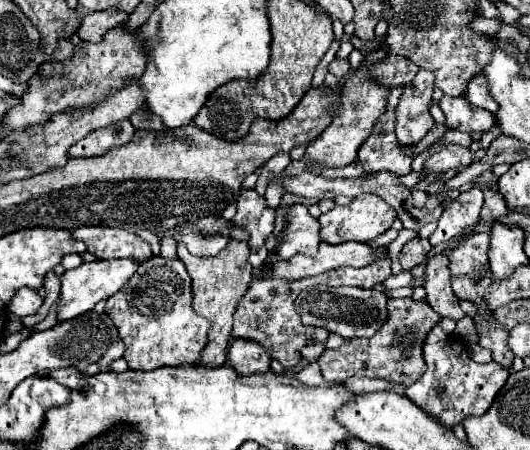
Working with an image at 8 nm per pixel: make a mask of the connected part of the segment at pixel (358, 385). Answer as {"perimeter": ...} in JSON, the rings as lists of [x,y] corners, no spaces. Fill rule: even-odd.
{"perimeter":[[[349,379],[343,383],[345,387],[351,387],[353,391],[369,393],[369,391],[395,391],[399,395],[405,395],[405,385],[397,385],[385,379]]]}

